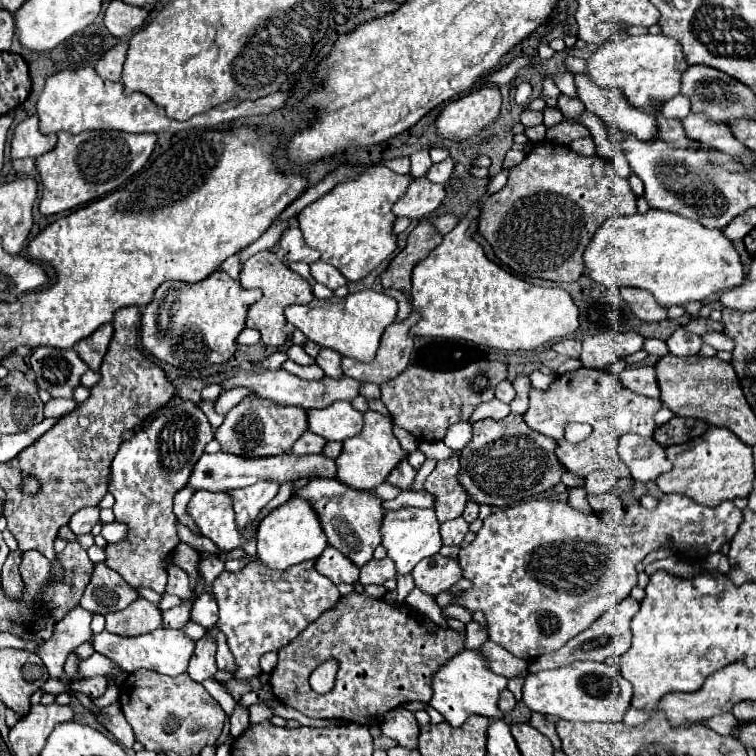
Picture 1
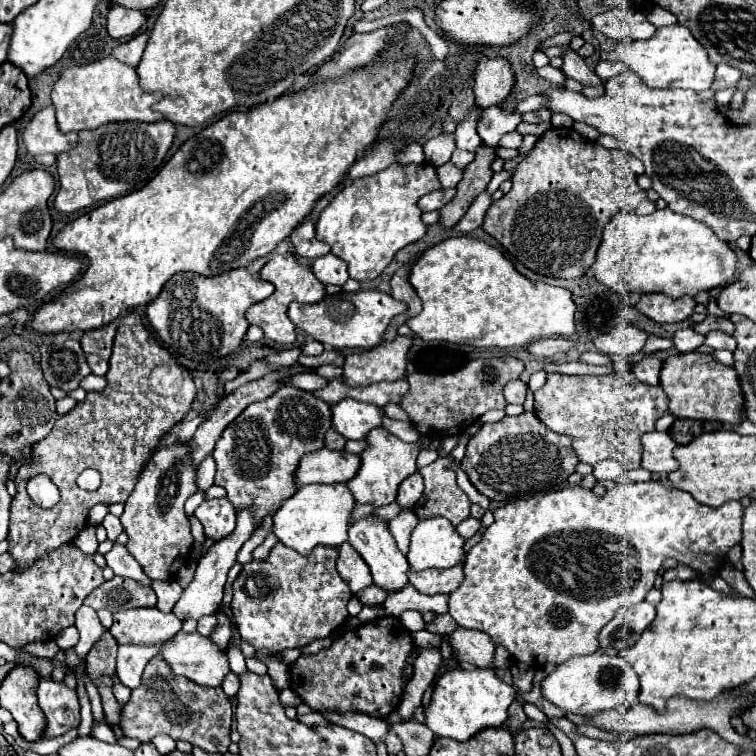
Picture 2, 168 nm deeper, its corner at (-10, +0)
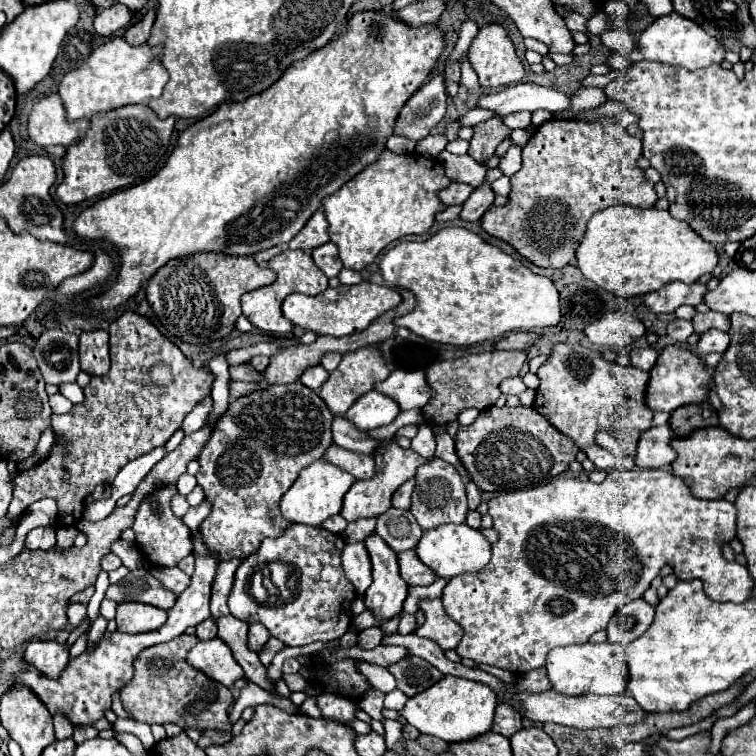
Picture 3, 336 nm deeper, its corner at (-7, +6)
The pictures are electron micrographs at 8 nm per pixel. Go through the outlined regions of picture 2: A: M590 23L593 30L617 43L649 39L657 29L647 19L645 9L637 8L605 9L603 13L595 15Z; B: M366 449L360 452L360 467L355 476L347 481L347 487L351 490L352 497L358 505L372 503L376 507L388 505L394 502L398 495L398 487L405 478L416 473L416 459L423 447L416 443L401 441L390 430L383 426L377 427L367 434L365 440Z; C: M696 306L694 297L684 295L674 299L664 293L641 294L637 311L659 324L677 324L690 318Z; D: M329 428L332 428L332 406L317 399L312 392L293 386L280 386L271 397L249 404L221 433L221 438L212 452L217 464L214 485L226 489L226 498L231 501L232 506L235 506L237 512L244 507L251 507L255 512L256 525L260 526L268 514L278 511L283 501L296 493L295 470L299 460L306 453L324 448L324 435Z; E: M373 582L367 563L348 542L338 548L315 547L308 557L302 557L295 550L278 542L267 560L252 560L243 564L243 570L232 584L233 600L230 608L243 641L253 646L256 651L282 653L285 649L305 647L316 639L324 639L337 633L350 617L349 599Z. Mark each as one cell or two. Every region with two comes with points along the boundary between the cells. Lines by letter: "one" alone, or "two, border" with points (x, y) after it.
A: one
B: one
C: one
D: one
E: two, border (338, 548), (335, 568), (340, 578), (354, 593)

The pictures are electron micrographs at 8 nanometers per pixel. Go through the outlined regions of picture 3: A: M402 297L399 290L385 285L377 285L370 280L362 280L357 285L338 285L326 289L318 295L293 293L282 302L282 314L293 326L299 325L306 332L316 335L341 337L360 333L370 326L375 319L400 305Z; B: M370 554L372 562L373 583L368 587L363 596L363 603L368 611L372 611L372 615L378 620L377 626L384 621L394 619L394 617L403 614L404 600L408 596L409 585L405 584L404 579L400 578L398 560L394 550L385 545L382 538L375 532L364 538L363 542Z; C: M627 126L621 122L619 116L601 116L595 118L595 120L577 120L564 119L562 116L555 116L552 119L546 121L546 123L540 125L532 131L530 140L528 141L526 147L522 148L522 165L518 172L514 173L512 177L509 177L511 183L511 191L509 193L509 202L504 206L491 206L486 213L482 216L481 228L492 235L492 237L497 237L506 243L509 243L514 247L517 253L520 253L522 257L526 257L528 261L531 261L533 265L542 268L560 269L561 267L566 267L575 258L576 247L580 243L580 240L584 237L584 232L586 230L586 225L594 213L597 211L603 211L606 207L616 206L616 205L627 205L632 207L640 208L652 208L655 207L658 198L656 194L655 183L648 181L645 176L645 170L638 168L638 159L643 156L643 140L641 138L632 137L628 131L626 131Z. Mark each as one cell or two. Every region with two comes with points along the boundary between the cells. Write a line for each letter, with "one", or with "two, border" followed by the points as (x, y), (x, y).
A: one
B: one
C: one

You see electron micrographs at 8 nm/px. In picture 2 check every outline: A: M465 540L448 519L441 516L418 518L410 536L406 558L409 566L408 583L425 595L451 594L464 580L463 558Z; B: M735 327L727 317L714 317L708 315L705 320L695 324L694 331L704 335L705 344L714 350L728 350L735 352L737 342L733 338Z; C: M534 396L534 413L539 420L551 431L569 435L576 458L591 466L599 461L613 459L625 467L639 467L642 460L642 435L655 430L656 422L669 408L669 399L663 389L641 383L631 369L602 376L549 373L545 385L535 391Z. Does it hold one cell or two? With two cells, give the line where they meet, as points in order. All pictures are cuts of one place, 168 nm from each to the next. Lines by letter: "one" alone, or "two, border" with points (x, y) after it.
A: two, border (460, 563), (441, 569), (436, 567), (418, 571), (409, 569)
B: two, border (704, 335), (714, 329), (722, 330), (731, 335)
C: one

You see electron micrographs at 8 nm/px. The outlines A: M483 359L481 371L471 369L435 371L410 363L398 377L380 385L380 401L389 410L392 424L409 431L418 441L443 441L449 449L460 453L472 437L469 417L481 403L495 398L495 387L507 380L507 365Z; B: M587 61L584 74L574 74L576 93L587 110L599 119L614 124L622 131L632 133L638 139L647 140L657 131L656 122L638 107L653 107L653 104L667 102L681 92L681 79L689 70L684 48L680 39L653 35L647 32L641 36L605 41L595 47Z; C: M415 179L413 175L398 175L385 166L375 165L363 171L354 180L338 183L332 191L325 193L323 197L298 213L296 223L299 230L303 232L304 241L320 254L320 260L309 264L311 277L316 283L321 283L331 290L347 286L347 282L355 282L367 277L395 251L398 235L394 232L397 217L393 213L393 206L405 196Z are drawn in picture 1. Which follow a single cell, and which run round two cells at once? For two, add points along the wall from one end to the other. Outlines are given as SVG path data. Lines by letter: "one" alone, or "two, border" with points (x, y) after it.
A: two, border (467, 421), (462, 420), (454, 423), (446, 431), (442, 440)
B: two, border (584, 73), (600, 86), (615, 87), (629, 103), (637, 108)
C: two, border (320, 260), (332, 264), (347, 281)

